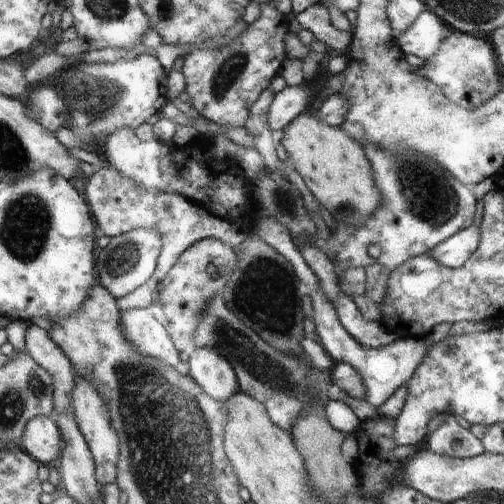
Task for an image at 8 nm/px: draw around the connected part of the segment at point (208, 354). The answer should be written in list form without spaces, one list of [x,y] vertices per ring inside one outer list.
[[[198,348],[189,354],[190,375],[202,391],[218,401],[226,401],[239,392],[239,383],[232,366],[217,350]]]

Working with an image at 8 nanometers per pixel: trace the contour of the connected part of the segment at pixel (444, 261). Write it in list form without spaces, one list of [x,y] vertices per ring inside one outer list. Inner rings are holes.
[[[480,222],[460,230],[451,238],[436,244],[428,256],[446,268],[460,268],[481,244]]]

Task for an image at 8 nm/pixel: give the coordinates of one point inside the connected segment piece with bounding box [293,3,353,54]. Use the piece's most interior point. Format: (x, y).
(316, 19)

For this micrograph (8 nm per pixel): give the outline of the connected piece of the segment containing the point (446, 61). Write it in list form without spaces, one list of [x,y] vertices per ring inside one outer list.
[[[455,29],[451,30],[438,52],[434,52],[432,58],[424,60],[419,70],[427,80],[434,82],[444,92],[448,100],[466,110],[480,108],[502,90],[494,49],[488,44],[487,38],[464,34]]]

